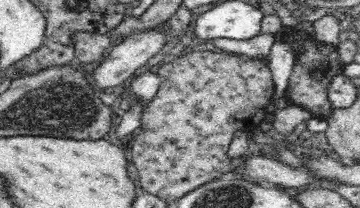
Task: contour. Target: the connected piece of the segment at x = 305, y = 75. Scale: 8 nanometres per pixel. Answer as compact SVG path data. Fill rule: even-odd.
M316 40L305 43L305 48L296 56L296 64L289 78L290 93L287 94L292 105L300 106L309 112L315 112L318 118L328 118L332 112L332 105L327 97L327 88L333 76L340 74L344 66L338 59L338 48L326 46Z

